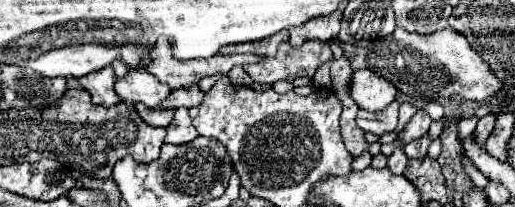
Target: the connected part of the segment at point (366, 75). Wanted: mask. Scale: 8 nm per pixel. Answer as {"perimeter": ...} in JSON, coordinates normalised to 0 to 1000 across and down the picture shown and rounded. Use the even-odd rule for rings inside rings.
{"perimeter":[[[718,333],[687,343],[676,430],[687,498],[707,536],[738,536],[753,517],[773,459],[773,430],[757,391],[734,372]]]}

